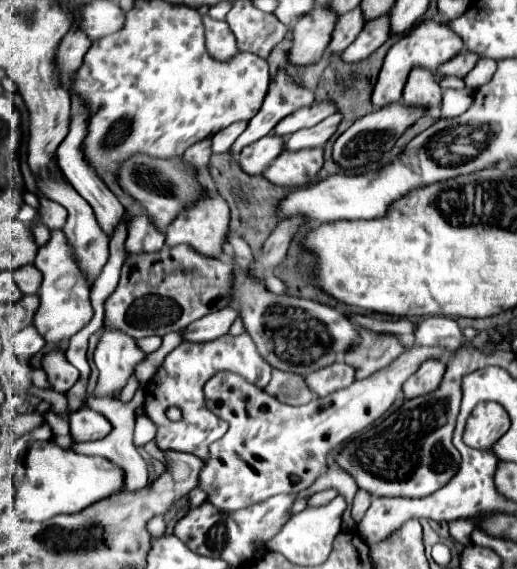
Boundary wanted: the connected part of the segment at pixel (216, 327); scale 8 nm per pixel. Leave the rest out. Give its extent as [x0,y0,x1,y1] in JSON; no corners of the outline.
[183,306,237,342]

